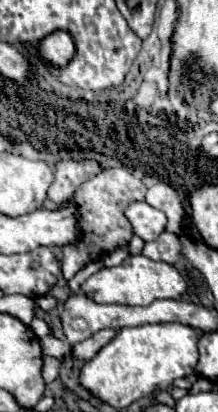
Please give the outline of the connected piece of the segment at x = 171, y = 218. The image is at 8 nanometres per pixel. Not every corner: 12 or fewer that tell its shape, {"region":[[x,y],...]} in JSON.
{"region":[[166,183],[146,191],[146,203],[168,217],[168,233],[180,233],[185,211]]}

